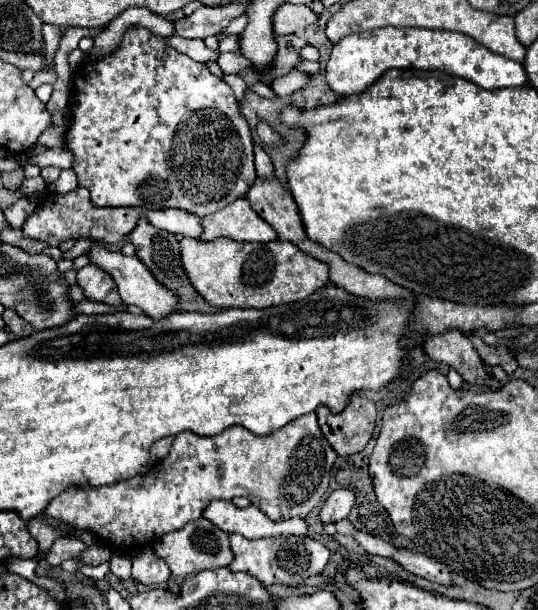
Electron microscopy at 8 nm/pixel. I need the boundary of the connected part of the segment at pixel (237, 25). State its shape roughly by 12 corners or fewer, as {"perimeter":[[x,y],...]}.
{"perimeter":[[239,16],[229,24],[225,32],[219,32],[217,38],[225,34],[241,34],[247,26],[247,16]]}

